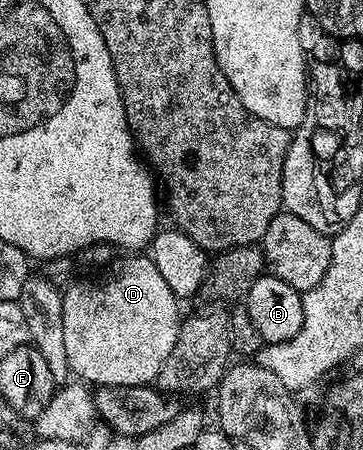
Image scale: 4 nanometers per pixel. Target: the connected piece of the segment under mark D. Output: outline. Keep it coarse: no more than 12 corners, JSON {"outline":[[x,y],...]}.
{"outline":[[150,256],[62,290],[80,382],[151,385],[181,324]]}

